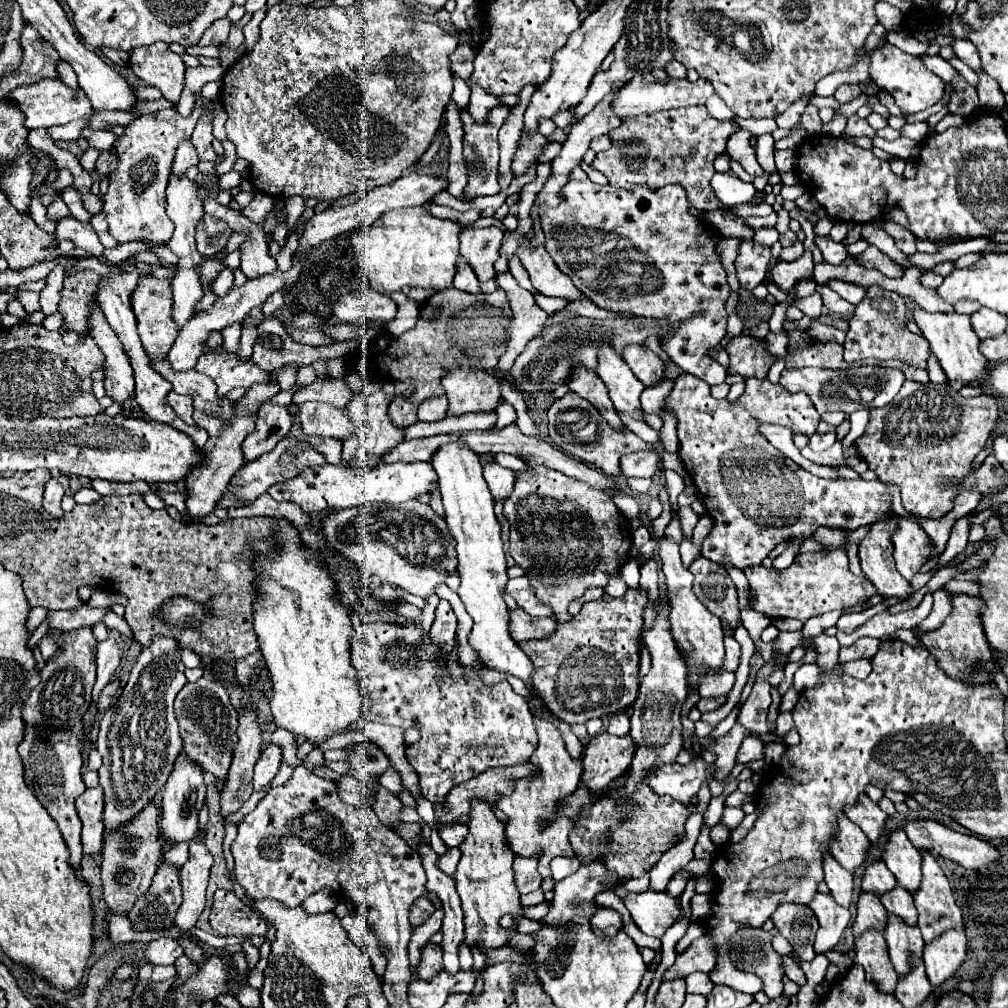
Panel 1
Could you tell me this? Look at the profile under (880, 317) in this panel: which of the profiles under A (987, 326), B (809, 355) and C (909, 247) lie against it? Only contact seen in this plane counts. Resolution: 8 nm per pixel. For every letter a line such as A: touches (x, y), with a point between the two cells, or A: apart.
A: apart
B: touches (843, 354)
C: apart

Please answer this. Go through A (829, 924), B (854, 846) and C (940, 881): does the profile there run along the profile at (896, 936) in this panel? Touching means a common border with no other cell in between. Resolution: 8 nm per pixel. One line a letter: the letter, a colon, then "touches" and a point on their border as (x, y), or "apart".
A: apart
B: apart
C: touches (921, 934)

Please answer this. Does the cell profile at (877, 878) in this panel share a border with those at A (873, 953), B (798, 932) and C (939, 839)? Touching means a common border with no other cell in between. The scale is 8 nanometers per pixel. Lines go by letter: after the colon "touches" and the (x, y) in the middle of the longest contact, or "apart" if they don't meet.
A: apart
B: apart
C: apart

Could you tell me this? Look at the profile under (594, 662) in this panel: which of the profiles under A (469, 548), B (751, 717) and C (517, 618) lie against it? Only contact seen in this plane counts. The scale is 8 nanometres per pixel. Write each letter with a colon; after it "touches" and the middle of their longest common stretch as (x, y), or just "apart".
A: touches (537, 690)
B: apart
C: touches (540, 639)

